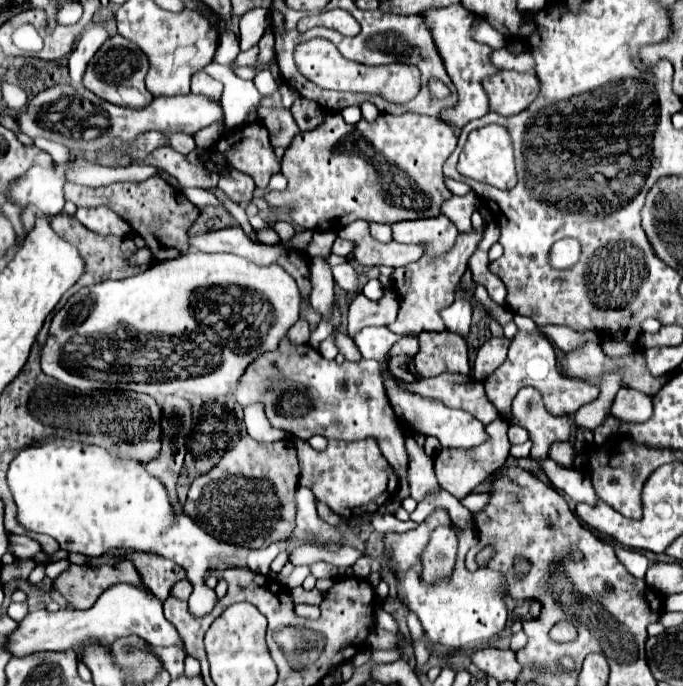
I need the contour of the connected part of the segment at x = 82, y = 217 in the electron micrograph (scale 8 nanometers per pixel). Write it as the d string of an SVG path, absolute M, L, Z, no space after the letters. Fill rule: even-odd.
M97 206L97 208L79 208L75 218L89 228L95 234L107 236L129 236L133 230L129 230L129 224L125 224L125 220L121 220L121 216L117 216L113 210L107 210L105 206Z

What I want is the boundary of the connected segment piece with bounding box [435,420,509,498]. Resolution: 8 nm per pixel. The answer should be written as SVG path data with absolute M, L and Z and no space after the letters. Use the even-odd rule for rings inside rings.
M495 420L487 426L489 432L489 440L477 448L465 450L465 448L445 448L437 458L435 458L435 474L439 484L451 492L455 498L463 498L469 492L477 490L479 484L485 482L485 478L489 478L491 472L499 470L507 456L509 456L509 440L507 440L507 428L509 424L503 420Z

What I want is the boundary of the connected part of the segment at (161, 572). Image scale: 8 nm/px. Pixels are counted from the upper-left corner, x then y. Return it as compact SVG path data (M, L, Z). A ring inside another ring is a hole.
M115 550L113 556L129 558L137 566L143 584L161 600L165 602L169 596L169 590L175 582L185 578L185 570L179 564L173 564L173 560L163 558L153 552L141 552L141 550Z

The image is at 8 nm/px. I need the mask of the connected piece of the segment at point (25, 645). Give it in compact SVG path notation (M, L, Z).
M131 584L111 586L101 594L101 598L89 610L61 608L57 612L49 612L49 610L29 612L19 622L17 630L9 634L5 650L11 656L27 656L41 650L65 650L65 648L79 650L79 644L91 644L91 642L101 642L109 648L109 644L117 640L117 636L131 636L131 634L149 640L151 646L177 646L185 650L177 630L163 616L163 604L151 592Z

